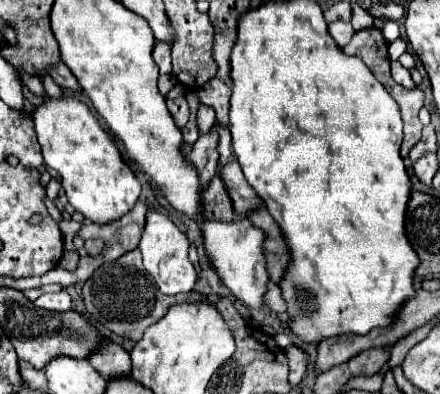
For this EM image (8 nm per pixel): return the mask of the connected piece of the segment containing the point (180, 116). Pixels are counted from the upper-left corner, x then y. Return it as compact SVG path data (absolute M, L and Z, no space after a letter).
M184 97L178 99L168 99L168 111L172 113L174 121L178 127L184 127L188 121L188 103Z

